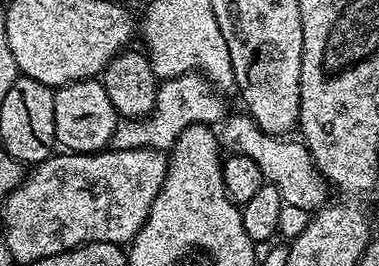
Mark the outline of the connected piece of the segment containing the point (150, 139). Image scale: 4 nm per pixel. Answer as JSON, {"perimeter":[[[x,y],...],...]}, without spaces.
{"perimeter":[[[183,74],[177,78],[161,81],[156,91],[156,106],[152,109],[151,114],[143,120],[117,121],[111,145],[117,150],[148,148],[149,150],[171,151],[173,144],[178,140],[178,136],[182,136],[182,132],[186,132],[186,128],[191,126],[212,126],[225,117],[224,102],[219,97],[223,98],[218,93],[216,87],[202,74]]]}

